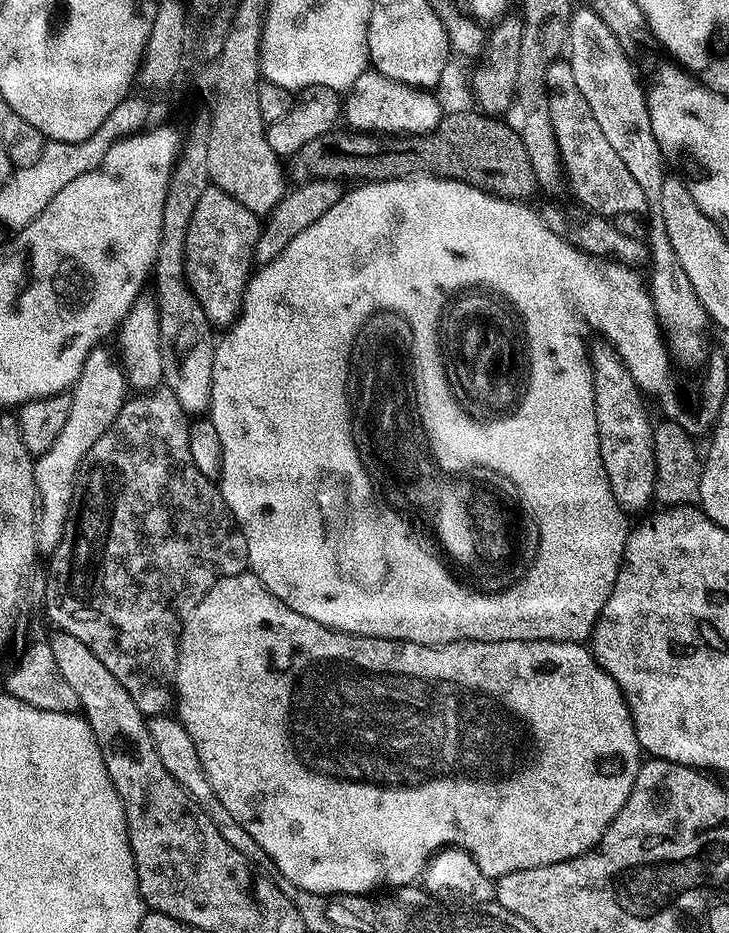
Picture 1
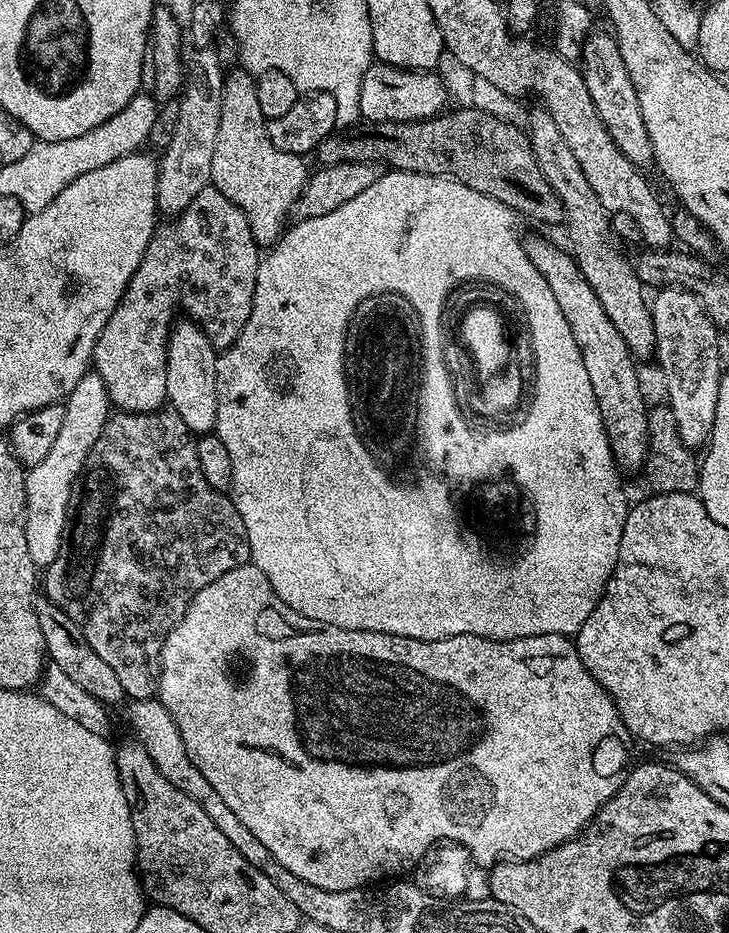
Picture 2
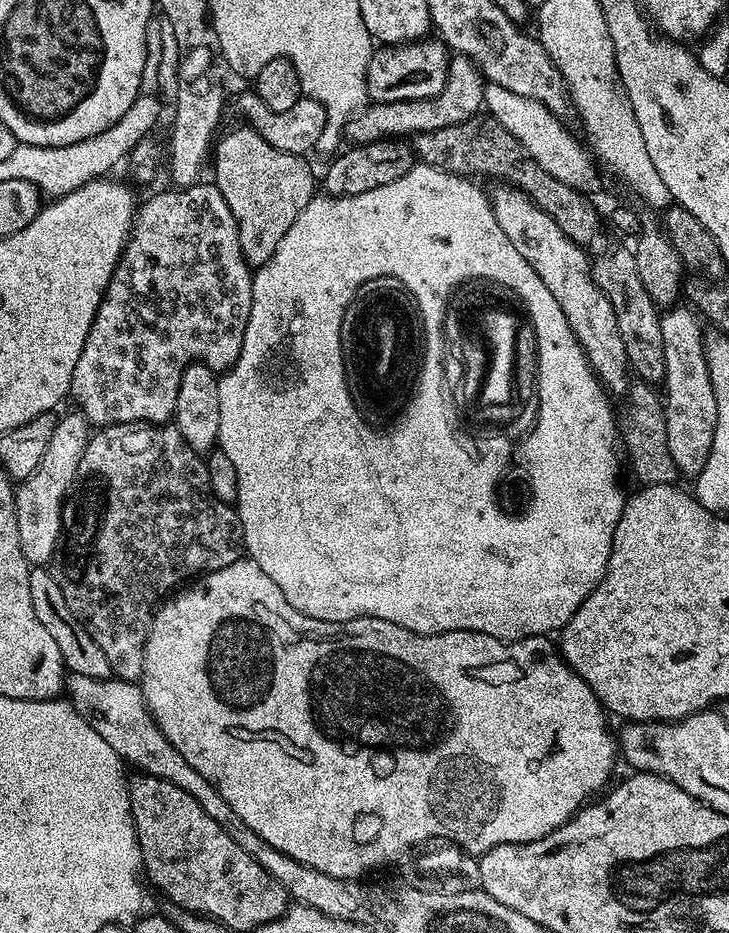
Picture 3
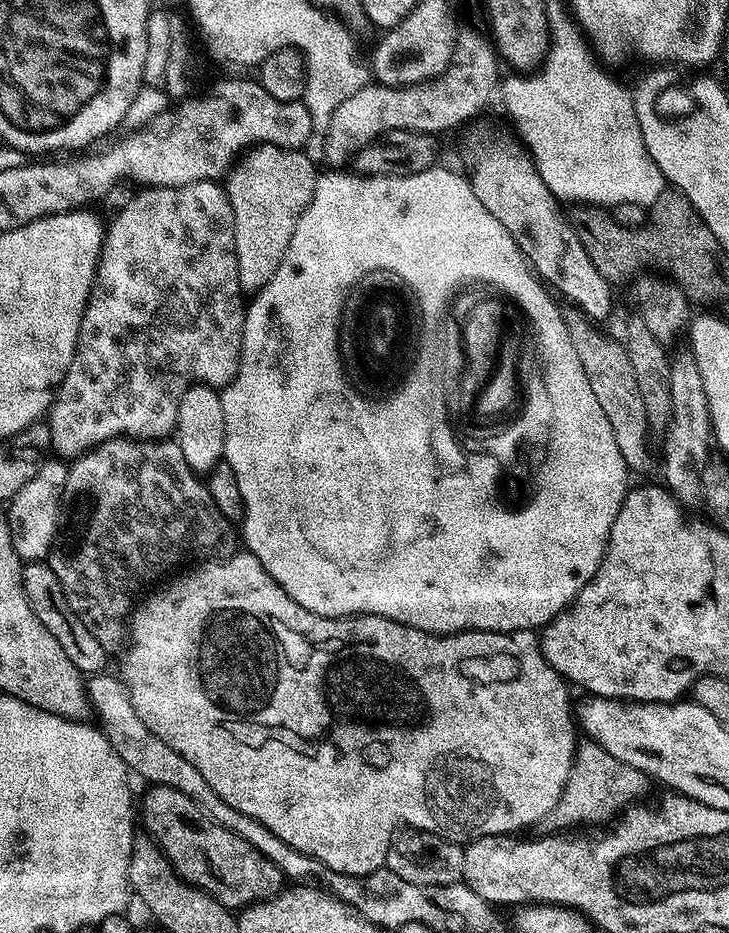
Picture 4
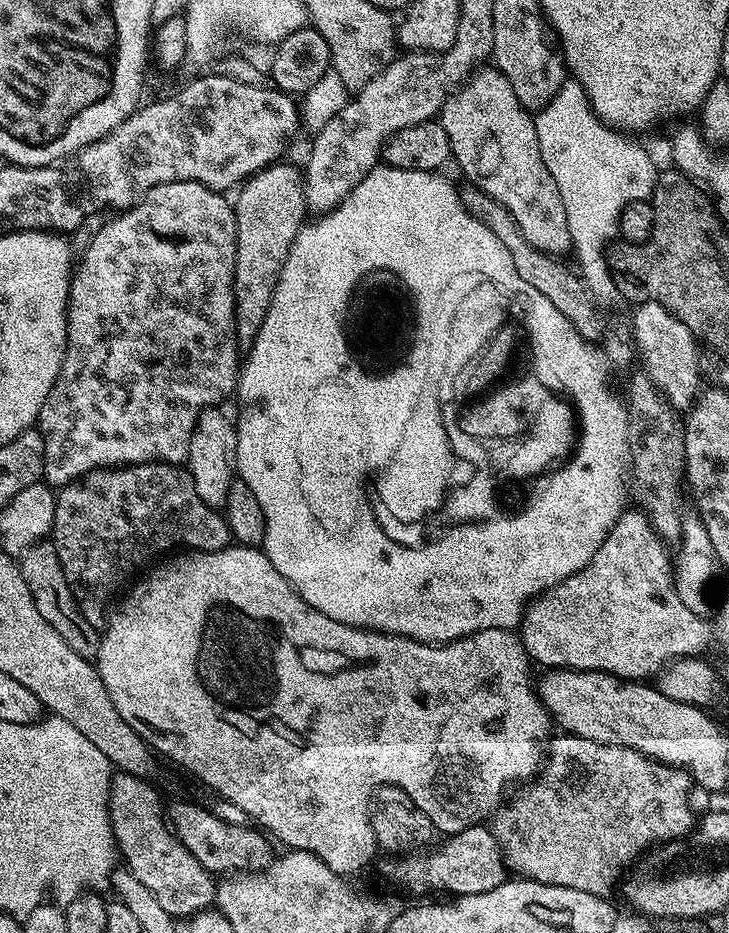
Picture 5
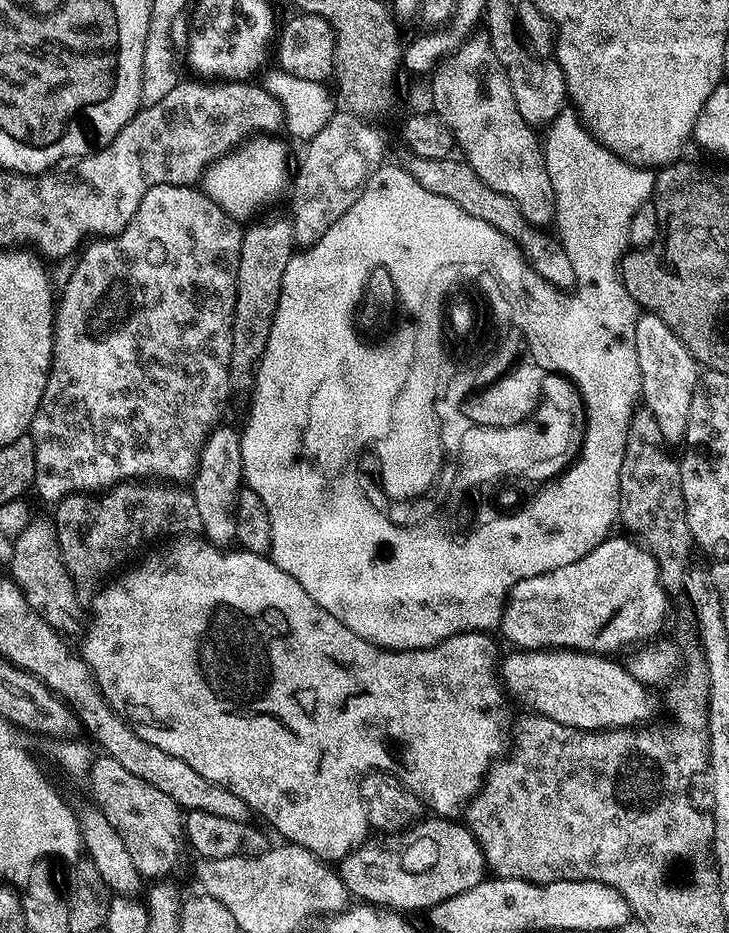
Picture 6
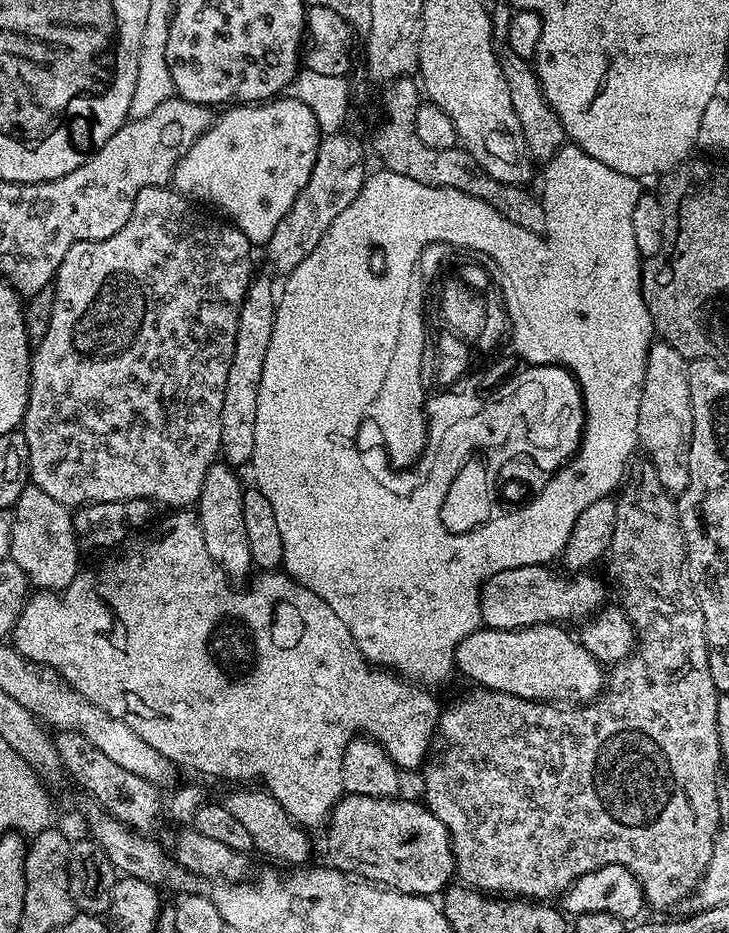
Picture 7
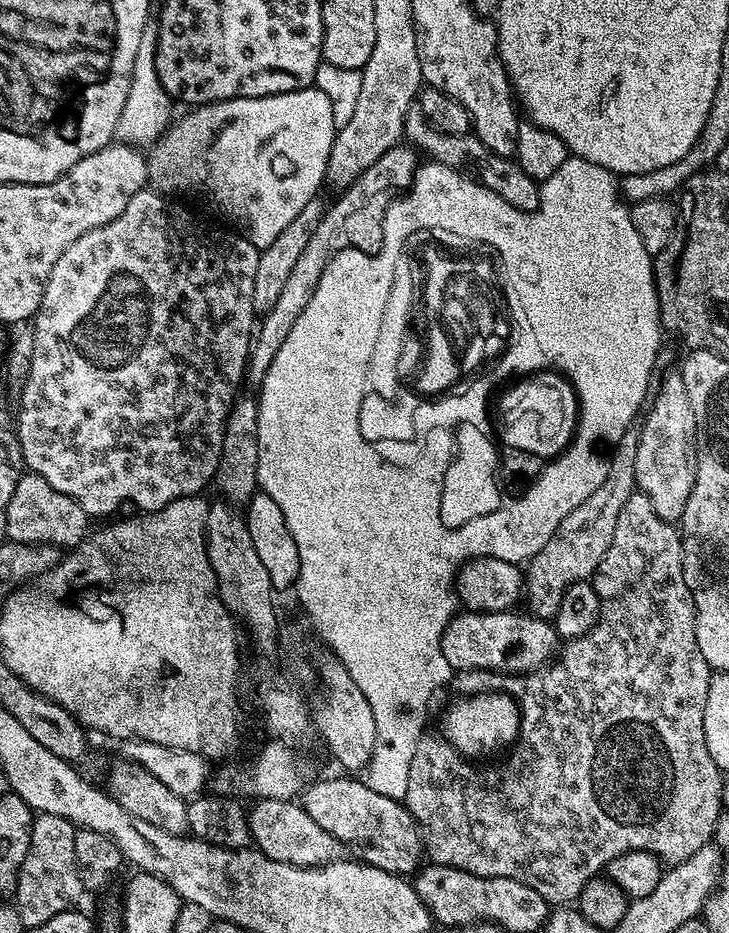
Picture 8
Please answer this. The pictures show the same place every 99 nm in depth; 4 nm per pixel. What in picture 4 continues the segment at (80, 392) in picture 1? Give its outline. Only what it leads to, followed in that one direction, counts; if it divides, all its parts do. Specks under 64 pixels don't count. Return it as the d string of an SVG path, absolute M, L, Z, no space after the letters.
M45 459L38 474L34 474L34 478L30 478L30 482L26 482L26 486L22 486L22 490L18 490L18 494L7 501L10 538L21 561L47 561L52 546L56 543L56 533L60 526L60 500L64 497L68 469L69 465L63 459Z

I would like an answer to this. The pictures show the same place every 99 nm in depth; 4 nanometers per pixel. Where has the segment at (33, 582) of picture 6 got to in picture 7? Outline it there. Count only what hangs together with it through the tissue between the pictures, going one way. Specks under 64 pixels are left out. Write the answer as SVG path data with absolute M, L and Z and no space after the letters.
M26 486L16 499L10 512L12 518L12 537L8 551L11 563L18 565L24 572L27 583L36 590L59 592L81 571L81 545L76 539L72 525L73 509L68 505L50 498L46 490Z

